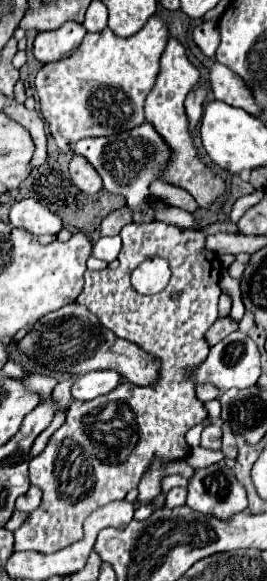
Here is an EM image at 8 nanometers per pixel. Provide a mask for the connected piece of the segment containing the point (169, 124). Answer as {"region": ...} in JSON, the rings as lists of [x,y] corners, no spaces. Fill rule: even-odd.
{"region":[[[170,38],[162,58],[160,58],[160,74],[156,80],[156,86],[152,88],[150,96],[146,98],[144,110],[146,110],[146,122],[150,122],[154,126],[154,130],[158,130],[158,134],[162,136],[162,140],[168,144],[170,148],[170,158],[164,168],[164,172],[160,174],[160,178],[168,184],[180,186],[186,192],[190,192],[194,196],[194,200],[198,202],[198,206],[210,208],[218,198],[222,198],[226,194],[226,184],[222,178],[218,178],[212,168],[208,168],[206,164],[202,164],[202,160],[198,158],[198,152],[194,148],[192,142],[192,134],[188,128],[188,120],[186,120],[186,110],[184,110],[184,100],[188,96],[188,92],[196,86],[200,78],[200,72],[196,70],[196,66],[188,60],[186,50],[182,48],[182,44],[176,38]]]}

